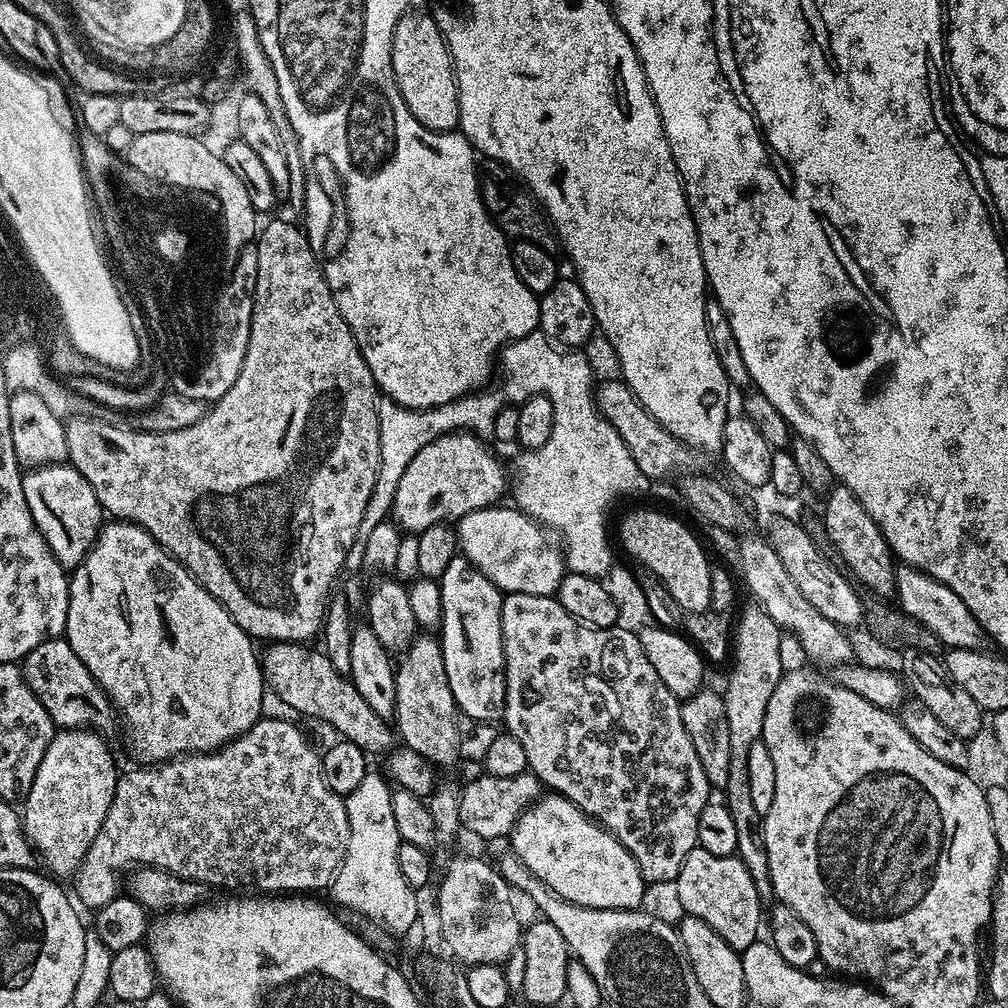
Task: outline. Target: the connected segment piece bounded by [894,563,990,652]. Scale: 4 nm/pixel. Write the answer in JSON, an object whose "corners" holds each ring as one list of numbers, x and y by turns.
{"corners":[[901,563,896,569,896,591,895,599,901,612,905,612,910,618,922,622,925,633,929,637,937,636,944,643,945,649,965,648,966,650,985,651,989,647,990,637,985,632,984,627,970,614,970,606,950,590,942,582,938,582,930,574,919,572,917,568,912,568,909,564]]}

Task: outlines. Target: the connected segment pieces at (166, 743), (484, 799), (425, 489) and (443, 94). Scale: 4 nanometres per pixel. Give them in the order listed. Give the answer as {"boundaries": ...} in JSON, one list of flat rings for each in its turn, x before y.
{"boundaries":[[[127,522,108,523,101,527,95,544,88,551,88,557,75,568,68,581,68,617,64,627,68,645,74,650,74,654,78,654,86,670,90,670,92,677,100,683,100,687,116,709,123,727,124,724,128,727,128,748,140,759,137,761,155,766,174,760,177,756,214,752,250,730,250,726,254,726,257,720,261,719,260,707,264,704,266,685,261,657,252,649,253,637,246,635,238,626,238,622,230,618,228,611,189,574,188,569,179,564,146,530]],[[529,771,511,778,494,778,487,774,480,774,480,777,474,779,465,789,461,789,459,800,461,827,484,840,509,837,517,819,525,809,536,803,541,795,541,782]],[[457,430,442,438,434,438,430,446,422,446,422,450,418,450,418,454,410,458,406,474,402,474,396,493,392,496,391,519,405,533,419,534,435,524,455,522,474,510,499,505,503,501,500,499,509,491,510,476,507,471,504,473,503,462,484,444,487,443,481,437,471,432]],[[413,10,400,16,392,35,391,66,399,93,420,125,431,132,450,132,459,127,460,103,455,68,439,24,431,13]]]}

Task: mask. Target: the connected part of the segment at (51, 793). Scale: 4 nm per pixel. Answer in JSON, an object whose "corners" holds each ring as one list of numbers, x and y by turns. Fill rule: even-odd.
{"corners":[[65,728,53,735,46,746,46,754,42,754,42,762,38,762,38,774,34,774,34,782,22,801,22,819,28,843,38,853,39,863,41,860,53,877,75,877,94,838,98,838,98,830,102,830,106,822,118,779,116,760,108,749,108,743,105,737,91,728]]}

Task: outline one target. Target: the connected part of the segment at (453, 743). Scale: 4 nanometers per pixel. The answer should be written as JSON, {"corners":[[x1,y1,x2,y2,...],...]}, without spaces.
{"corners":[[420,634,404,649,396,669,396,714,394,728,403,747,422,754,437,769,448,768,460,756,458,709,446,674,440,641,435,635]]}

